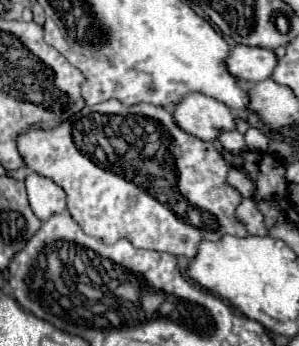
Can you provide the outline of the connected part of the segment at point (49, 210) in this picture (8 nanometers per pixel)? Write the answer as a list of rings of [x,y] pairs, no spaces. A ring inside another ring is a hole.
[[[29,173],[25,185],[31,209],[41,221],[47,221],[53,213],[63,213],[67,209],[65,191],[53,179],[39,173]]]

